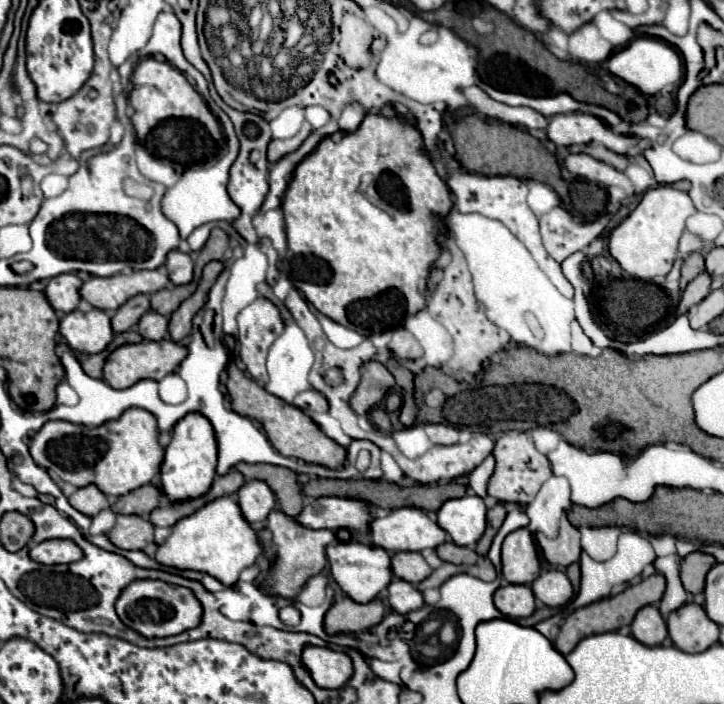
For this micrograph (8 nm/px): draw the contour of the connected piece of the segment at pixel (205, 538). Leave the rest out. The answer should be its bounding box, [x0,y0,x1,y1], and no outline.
[155,496,261,586]

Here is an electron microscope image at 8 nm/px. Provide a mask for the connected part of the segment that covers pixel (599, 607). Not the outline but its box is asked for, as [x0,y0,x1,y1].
[555,574,665,654]

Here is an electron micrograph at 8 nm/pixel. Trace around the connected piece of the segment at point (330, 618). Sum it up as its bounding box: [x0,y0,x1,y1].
[325,598,385,634]

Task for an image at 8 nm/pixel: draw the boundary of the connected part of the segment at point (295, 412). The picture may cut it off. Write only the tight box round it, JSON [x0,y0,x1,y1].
[227,362,347,468]

